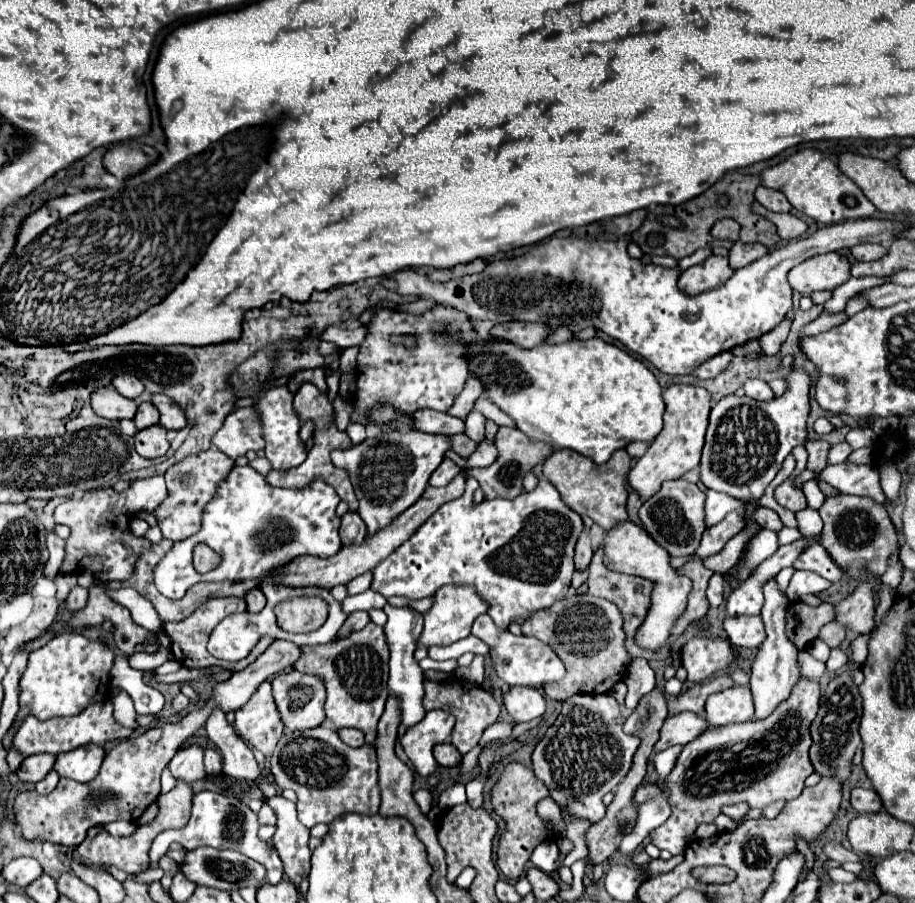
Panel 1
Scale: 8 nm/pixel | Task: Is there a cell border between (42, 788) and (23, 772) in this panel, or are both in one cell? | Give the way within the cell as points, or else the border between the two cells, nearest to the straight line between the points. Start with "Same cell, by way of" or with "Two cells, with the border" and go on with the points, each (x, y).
Two cells, with the border (36, 784), (38, 783), (38, 781), (41, 781), (48, 773), (50, 773), (50, 771), (53, 770)

